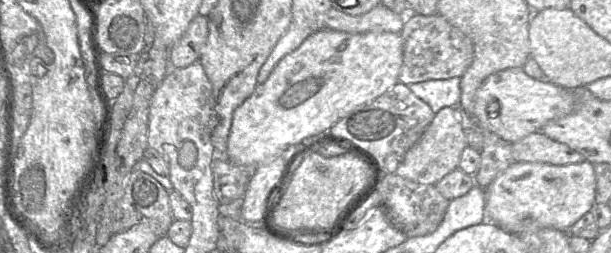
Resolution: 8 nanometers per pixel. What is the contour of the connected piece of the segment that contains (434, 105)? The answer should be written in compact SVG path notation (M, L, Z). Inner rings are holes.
M460 77L432 79L408 85L411 92L425 102L436 114L444 107L457 107L460 103Z

